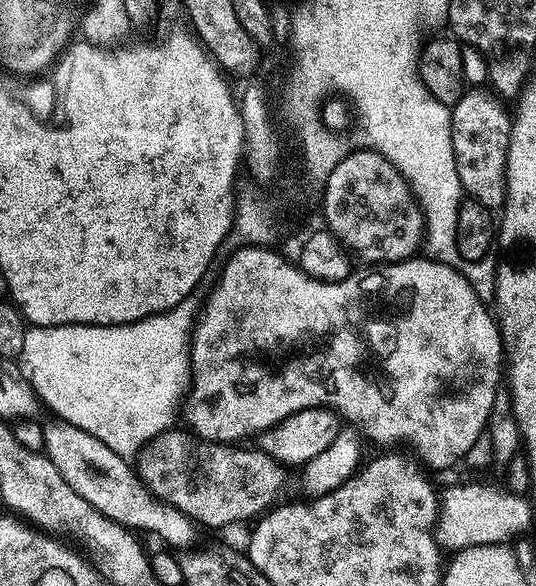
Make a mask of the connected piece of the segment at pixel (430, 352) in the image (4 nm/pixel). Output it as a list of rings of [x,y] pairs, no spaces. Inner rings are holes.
[[[243,246],[233,250],[220,271],[220,280],[208,297],[199,314],[192,334],[192,382],[190,399],[197,403],[196,411],[205,415],[204,427],[209,436],[220,441],[244,441],[248,433],[267,430],[281,423],[295,411],[308,407],[327,407],[335,411],[345,424],[351,425],[365,440],[372,443],[385,443],[392,449],[395,443],[408,443],[408,447],[425,468],[432,471],[456,467],[464,463],[466,453],[470,453],[474,441],[484,434],[491,415],[491,405],[502,387],[502,356],[504,344],[500,328],[489,304],[476,296],[472,282],[461,271],[450,265],[439,263],[431,257],[400,259],[396,263],[373,266],[365,275],[353,273],[337,283],[323,283],[310,277],[295,262],[283,259],[276,249],[267,246]]]

